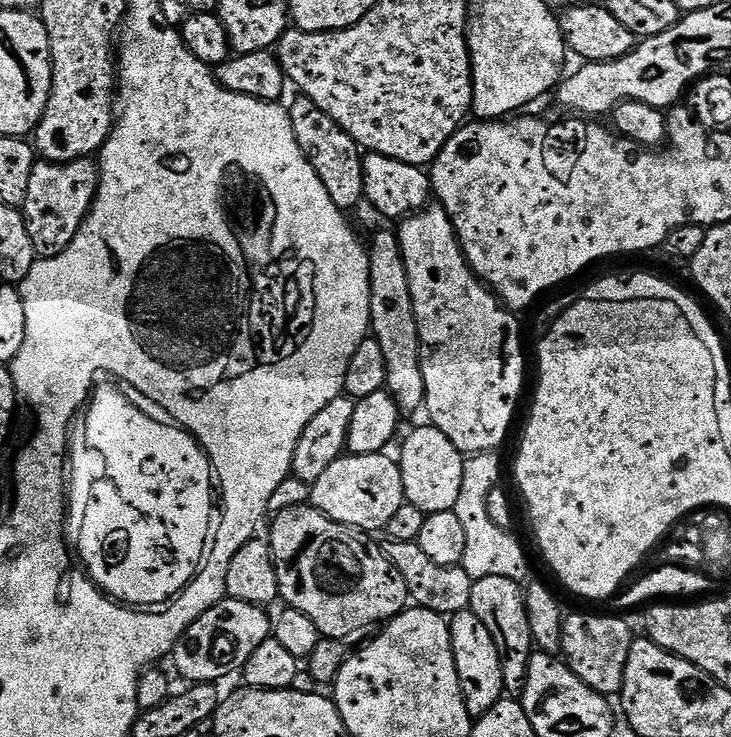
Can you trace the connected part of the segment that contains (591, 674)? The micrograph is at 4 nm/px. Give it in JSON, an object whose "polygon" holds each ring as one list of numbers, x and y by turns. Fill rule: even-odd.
{"polygon":[[588,612,565,615,560,643,562,659,569,670,578,678,582,678,586,686,609,698,615,697,622,686,626,658,630,654,634,639,631,626,624,621,627,619,616,614,611,615,591,616]]}

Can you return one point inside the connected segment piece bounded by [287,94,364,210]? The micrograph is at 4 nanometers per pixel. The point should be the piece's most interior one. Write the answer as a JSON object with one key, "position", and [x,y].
{"position":[337,159]}

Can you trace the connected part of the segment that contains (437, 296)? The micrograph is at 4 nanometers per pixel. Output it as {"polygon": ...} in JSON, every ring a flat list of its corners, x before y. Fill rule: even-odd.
{"polygon":[[438,202,429,203,421,212,399,221,395,233,402,246,410,298,414,302,414,318,418,322,422,378,426,382,424,408,432,419,429,420,431,427,442,430,459,452,496,452,507,438,516,407,521,406,525,395,522,382,526,359,517,313,505,308,492,289,472,273,452,220]]}

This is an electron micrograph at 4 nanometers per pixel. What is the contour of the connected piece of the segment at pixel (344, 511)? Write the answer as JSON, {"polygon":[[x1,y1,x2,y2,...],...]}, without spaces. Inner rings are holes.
{"polygon":[[375,452,365,456,345,454,339,456,330,467,322,473,322,478,311,485,310,503,322,514,326,514,334,522,345,524,360,531,376,534,376,531,387,529,390,517,406,501,400,465,388,454]]}

